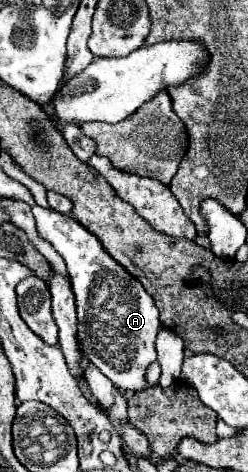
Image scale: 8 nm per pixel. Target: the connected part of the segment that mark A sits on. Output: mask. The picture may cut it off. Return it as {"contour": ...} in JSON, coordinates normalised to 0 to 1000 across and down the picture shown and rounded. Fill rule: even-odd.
{"contour":[[[129,436],[161,504],[202,513],[258,547],[315,657],[315,716],[339,754],[444,801],[468,826],[573,831],[589,822],[589,780],[629,763],[621,720],[645,699],[637,653],[556,593],[532,593],[492,564],[444,547],[411,513],[323,470],[218,445]]]}

